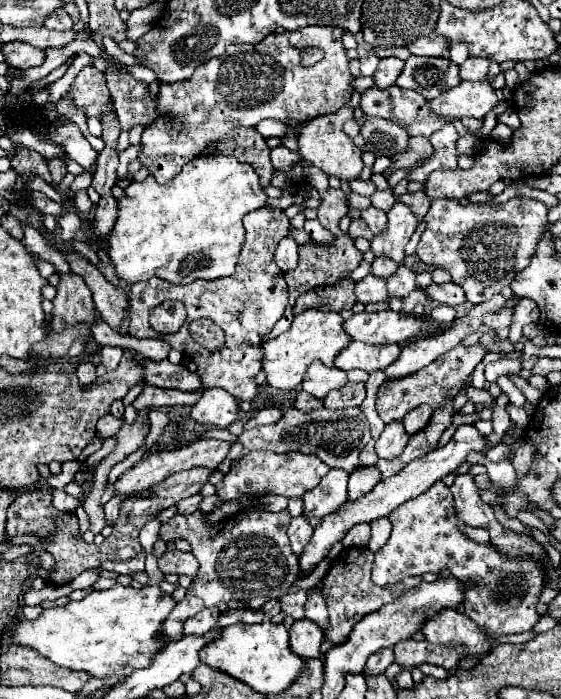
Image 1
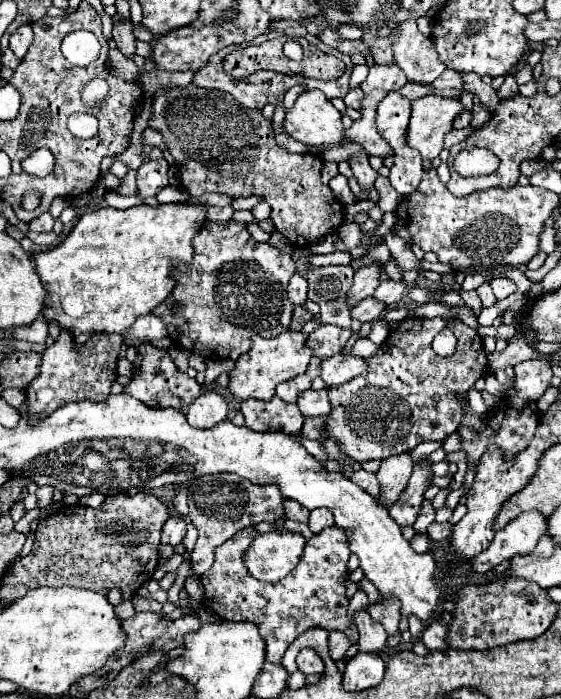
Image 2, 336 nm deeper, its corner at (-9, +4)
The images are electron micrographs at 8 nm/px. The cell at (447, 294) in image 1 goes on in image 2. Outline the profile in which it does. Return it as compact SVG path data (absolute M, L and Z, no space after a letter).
M387 280L381 282L381 286L377 288L377 292L373 296L377 296L377 300L381 300L383 304L397 304L407 292L407 284L403 280Z

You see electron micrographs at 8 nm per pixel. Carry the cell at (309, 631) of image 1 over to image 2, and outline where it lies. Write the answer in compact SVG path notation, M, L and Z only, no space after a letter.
M303 648L303 650L297 654L297 668L299 668L303 674L321 674L321 672L325 670L321 656L319 656L313 648Z

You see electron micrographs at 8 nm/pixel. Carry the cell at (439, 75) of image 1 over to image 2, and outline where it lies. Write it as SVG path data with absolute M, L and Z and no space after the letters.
M407 82L401 90L399 90L399 94L401 96L405 96L407 100L417 100L417 98L421 98L421 96L427 96L427 94L433 94L435 92L435 88L431 86L431 84L425 84L425 82Z

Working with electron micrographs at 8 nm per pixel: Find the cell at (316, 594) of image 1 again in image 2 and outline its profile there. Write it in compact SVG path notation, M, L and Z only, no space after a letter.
M339 630L329 632L329 654L333 660L341 660L349 650L349 646L351 646L351 640L343 632Z

